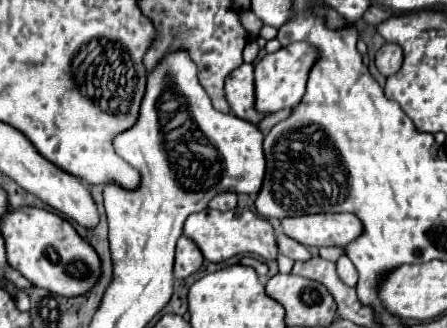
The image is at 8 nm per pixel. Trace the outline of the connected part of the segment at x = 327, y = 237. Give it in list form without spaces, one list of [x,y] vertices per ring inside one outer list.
[[[317,213],[287,217],[281,221],[281,225],[285,235],[307,247],[345,247],[363,233],[359,217],[351,213]]]

